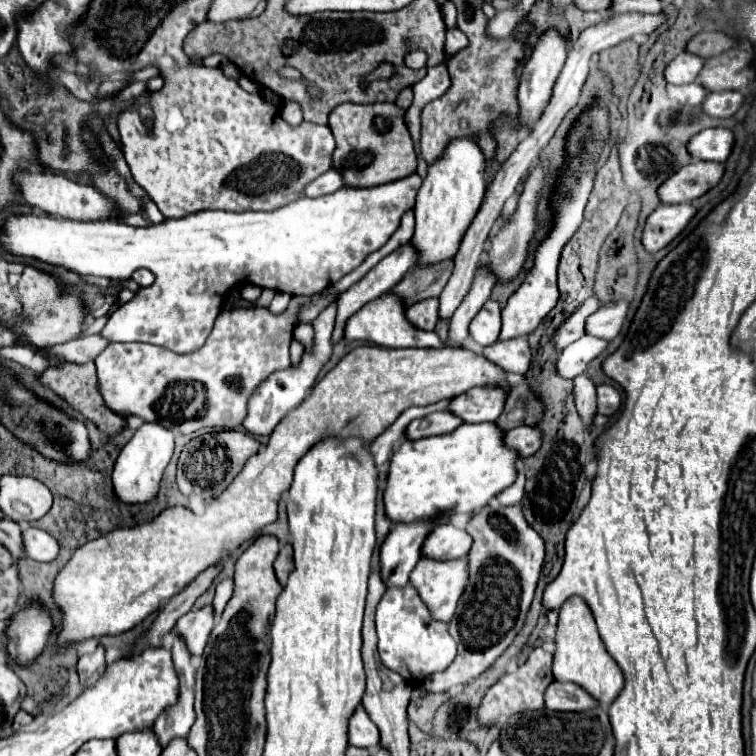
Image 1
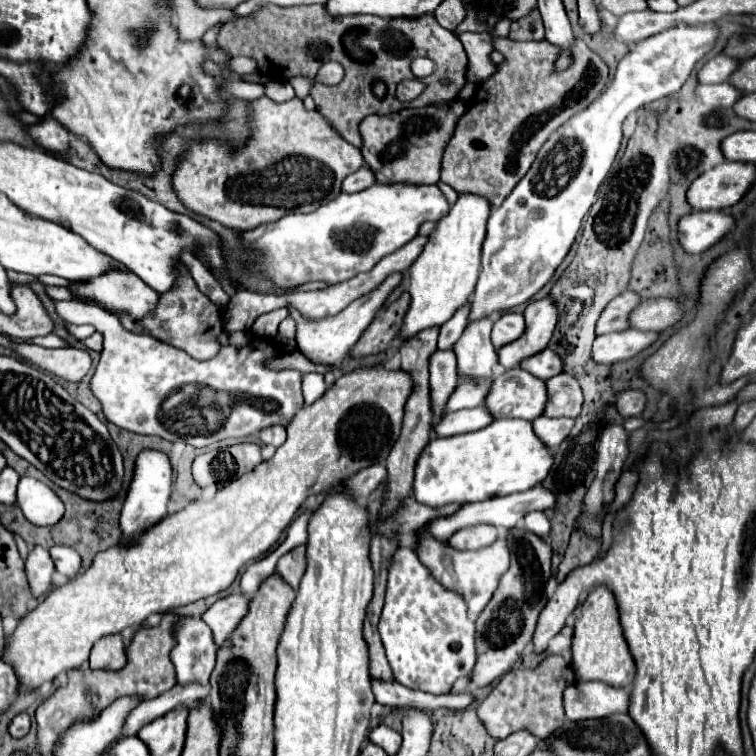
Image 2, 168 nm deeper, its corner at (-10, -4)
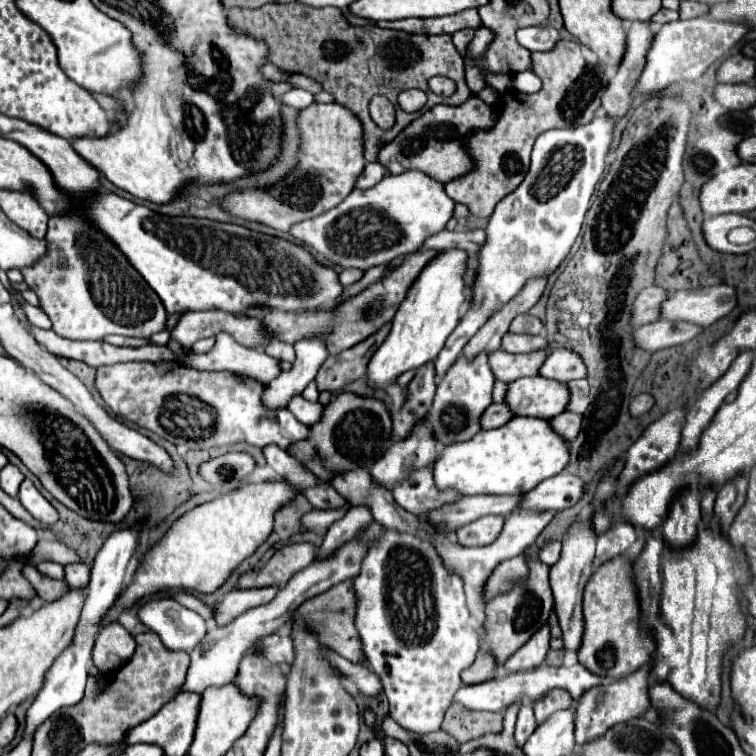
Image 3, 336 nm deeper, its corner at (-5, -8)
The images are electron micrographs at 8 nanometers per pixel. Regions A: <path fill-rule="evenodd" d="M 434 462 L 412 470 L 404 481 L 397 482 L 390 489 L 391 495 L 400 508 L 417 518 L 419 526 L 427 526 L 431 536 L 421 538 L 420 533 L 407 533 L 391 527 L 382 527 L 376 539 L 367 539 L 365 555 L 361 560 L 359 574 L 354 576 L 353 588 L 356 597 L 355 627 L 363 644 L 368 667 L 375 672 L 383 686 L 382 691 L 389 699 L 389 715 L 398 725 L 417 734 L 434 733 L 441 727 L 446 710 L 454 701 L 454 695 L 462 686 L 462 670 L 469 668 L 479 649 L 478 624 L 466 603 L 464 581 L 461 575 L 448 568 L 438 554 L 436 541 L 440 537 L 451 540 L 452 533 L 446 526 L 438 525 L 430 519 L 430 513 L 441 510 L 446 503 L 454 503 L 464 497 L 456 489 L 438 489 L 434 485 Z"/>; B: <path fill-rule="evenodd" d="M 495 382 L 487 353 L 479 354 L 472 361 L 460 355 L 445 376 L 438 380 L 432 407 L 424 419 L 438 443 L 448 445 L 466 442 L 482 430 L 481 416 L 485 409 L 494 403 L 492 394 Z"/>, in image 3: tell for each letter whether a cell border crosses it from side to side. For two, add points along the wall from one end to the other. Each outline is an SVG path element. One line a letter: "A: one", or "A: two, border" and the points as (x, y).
A: one
B: one

